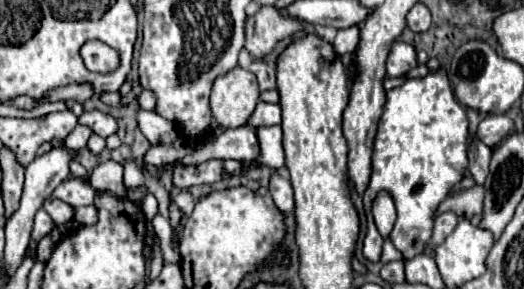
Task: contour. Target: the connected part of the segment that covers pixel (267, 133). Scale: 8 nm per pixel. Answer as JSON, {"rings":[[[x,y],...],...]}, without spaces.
{"rings":[[[261,126],[255,130],[261,146],[261,158],[259,164],[271,166],[281,170],[285,166],[285,154],[281,144],[281,126]]]}

